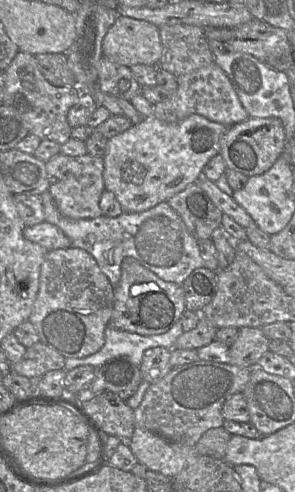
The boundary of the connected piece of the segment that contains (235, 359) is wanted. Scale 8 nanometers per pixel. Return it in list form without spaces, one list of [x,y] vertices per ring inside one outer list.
[[[243,327],[229,347],[228,364],[243,367],[257,367],[259,359],[269,351],[270,340],[265,337],[260,327]]]

